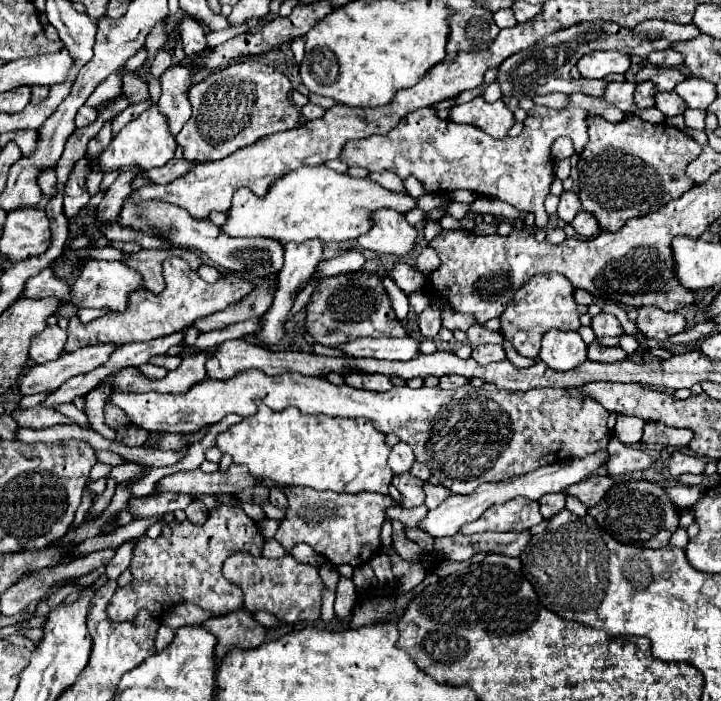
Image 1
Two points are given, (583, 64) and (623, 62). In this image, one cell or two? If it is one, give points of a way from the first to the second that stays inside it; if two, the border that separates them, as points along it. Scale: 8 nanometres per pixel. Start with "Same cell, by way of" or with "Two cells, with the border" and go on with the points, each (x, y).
Same cell, by way of (603, 62)

